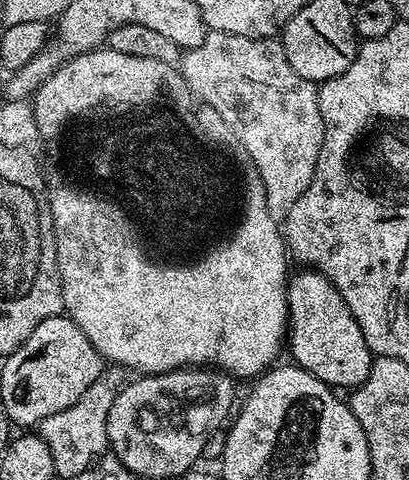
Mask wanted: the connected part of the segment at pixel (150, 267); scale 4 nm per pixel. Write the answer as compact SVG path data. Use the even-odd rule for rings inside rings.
M165 65L165 70L167 78L159 82L159 86L149 88L149 98L140 102L116 101L116 98L95 102L94 105L87 106L87 109L79 110L77 118L65 130L62 142L64 141L63 150L67 153L67 171L63 174L64 182L61 182L61 188L75 193L76 197L94 199L94 202L111 206L111 210L119 210L119 214L123 214L123 222L127 222L127 230L131 230L131 242L135 242L135 250L139 250L139 258L143 258L143 262L137 262L135 266L139 268L137 276L121 278L123 284L95 284L91 276L79 272L85 270L81 266L81 244L77 244L77 248L75 244L61 244L61 258L55 258L55 264L59 268L63 308L66 317L74 320L77 328L81 328L81 332L93 344L96 352L108 363L124 371L136 370L134 372L136 375L146 376L164 374L183 367L214 368L235 380L238 378L255 380L276 365L275 357L278 356L282 346L284 349L285 339L289 334L287 320L289 251L283 241L280 223L275 222L273 216L269 216L265 186L261 184L261 176L246 151L246 142L237 140L236 133L229 128L229 124L225 124L225 120L221 120L221 115L216 110L200 109L195 95L191 93L182 73L175 66ZM100 158L104 158L103 162L106 163L108 163L106 158L111 158L111 166L100 166Z

